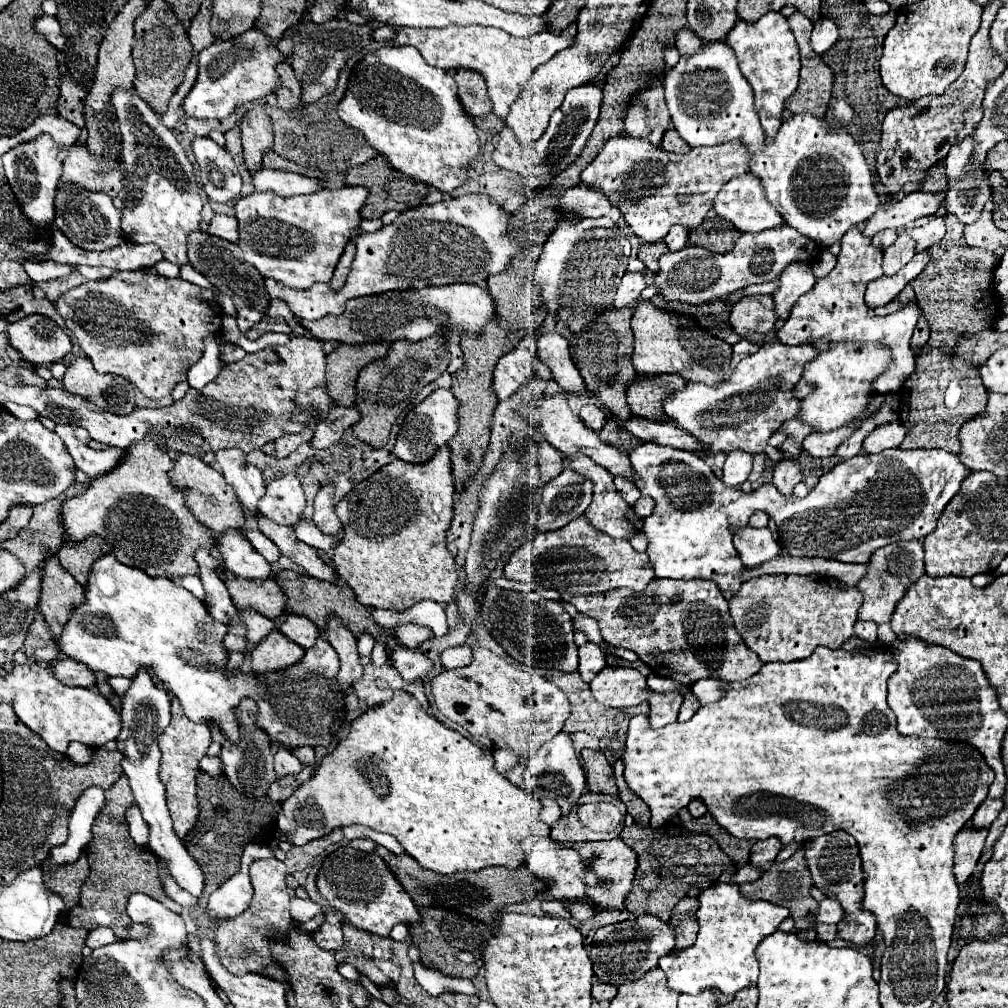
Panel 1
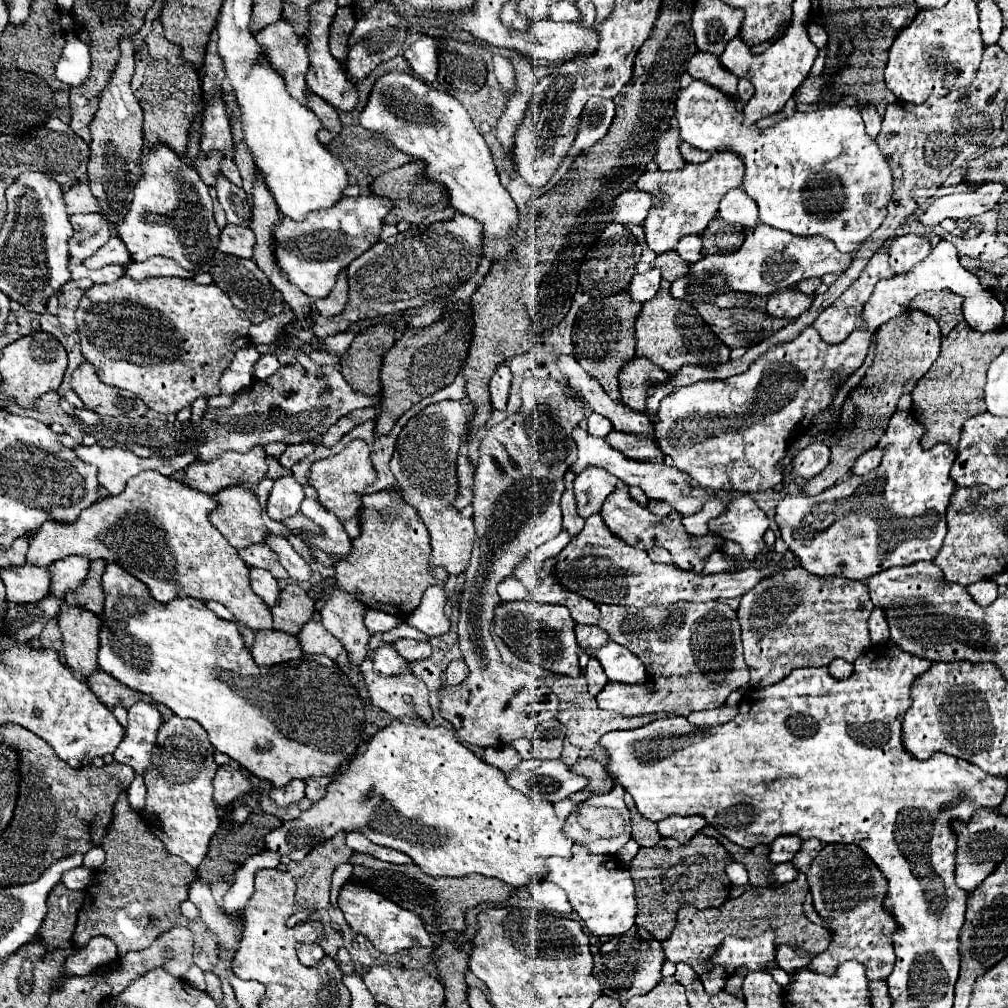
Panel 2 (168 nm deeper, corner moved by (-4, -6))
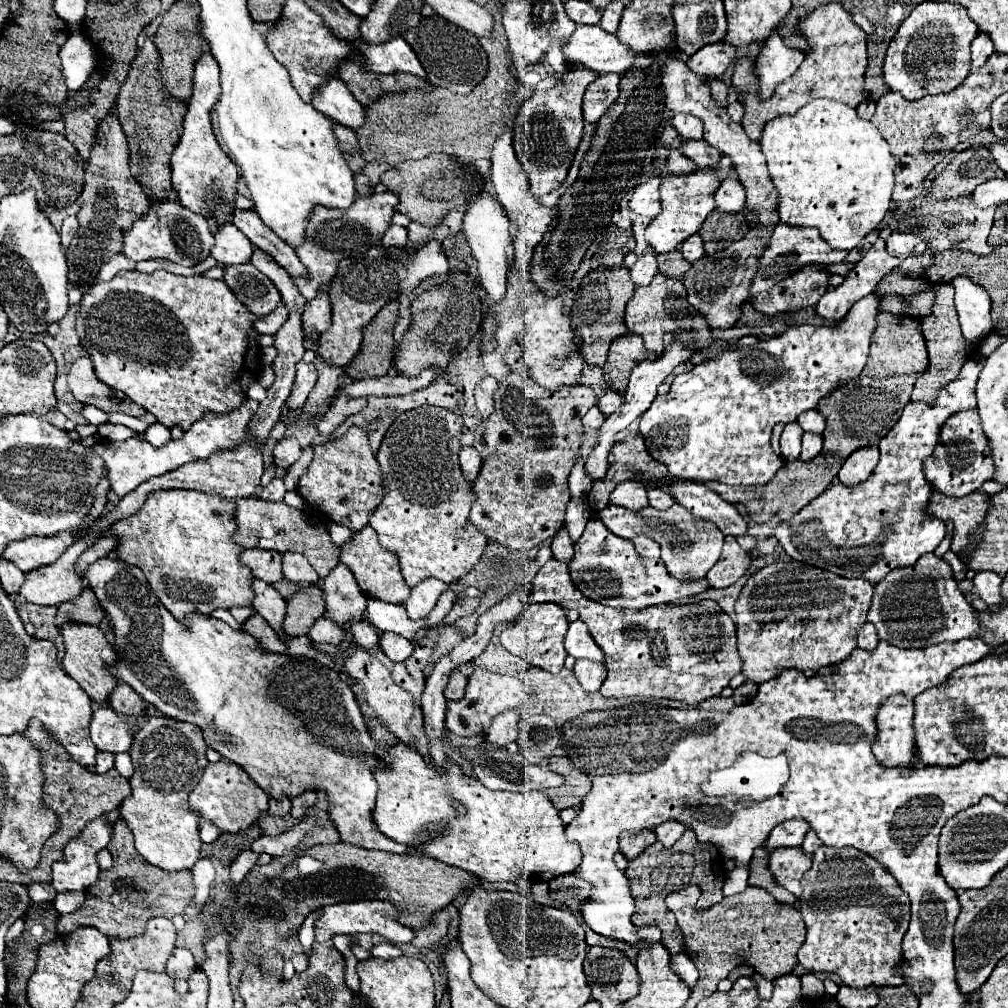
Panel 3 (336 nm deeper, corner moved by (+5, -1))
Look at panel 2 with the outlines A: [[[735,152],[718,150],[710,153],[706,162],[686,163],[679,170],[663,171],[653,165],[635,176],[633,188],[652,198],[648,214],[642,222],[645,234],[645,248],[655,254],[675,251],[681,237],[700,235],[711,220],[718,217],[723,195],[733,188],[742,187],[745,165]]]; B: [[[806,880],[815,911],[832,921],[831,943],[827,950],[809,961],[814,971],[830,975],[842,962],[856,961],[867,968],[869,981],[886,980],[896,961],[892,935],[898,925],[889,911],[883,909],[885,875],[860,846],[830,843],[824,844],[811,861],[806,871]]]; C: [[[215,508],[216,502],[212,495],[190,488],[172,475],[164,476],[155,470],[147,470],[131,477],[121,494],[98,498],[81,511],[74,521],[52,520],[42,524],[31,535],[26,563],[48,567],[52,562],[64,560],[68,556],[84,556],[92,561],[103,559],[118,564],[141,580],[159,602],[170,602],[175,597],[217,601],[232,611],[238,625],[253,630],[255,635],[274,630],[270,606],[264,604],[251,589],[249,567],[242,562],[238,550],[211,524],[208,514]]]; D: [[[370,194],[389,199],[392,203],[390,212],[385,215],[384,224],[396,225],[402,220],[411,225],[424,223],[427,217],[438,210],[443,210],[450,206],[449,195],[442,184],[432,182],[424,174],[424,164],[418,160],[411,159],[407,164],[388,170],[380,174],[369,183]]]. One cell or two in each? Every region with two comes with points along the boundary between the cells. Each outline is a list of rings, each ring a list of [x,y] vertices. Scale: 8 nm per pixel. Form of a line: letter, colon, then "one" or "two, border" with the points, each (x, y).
A: one
B: one
C: one
D: one

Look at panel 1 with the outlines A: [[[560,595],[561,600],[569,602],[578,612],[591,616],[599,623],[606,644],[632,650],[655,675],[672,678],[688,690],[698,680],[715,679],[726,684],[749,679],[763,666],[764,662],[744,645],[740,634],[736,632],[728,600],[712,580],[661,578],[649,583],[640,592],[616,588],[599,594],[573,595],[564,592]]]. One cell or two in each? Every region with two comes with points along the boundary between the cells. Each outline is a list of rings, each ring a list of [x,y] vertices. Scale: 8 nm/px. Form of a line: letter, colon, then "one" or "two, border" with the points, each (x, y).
A: one

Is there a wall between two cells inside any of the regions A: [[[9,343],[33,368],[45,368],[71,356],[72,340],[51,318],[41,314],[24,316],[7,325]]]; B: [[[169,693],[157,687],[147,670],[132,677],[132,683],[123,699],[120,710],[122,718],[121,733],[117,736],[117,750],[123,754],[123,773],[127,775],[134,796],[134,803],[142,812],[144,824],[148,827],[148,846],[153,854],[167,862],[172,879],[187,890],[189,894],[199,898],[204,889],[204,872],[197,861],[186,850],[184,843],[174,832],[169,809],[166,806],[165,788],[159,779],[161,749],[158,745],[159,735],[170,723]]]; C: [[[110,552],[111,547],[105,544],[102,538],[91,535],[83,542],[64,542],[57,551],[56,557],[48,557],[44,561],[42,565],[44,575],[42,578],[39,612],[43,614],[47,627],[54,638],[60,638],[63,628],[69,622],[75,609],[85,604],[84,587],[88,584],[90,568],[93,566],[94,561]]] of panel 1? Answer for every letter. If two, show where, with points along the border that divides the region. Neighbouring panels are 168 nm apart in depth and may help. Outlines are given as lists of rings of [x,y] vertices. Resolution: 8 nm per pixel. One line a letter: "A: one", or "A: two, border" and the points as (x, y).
A: one
B: one
C: two, border (56, 556), (58, 563), (83, 587)

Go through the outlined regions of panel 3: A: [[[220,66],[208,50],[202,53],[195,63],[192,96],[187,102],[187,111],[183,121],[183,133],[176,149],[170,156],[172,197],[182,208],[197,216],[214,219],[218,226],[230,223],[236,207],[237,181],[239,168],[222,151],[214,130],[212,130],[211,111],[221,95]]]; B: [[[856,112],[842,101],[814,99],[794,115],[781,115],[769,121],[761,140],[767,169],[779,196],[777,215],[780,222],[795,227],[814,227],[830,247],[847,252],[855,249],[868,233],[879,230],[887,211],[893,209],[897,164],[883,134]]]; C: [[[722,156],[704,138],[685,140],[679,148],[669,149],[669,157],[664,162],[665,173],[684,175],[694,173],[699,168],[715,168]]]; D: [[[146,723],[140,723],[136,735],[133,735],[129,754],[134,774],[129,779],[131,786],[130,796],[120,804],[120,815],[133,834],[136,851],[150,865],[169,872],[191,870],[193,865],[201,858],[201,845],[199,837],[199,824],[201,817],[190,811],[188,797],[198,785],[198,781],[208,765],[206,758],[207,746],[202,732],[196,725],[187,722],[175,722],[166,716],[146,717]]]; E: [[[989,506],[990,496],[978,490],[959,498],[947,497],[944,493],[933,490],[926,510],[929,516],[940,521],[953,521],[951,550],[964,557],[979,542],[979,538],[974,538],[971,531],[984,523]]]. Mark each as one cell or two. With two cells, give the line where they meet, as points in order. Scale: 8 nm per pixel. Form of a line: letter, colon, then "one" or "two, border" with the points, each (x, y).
A: one
B: one
C: two, border (679, 147), (688, 157), (698, 168)
D: one
E: one

